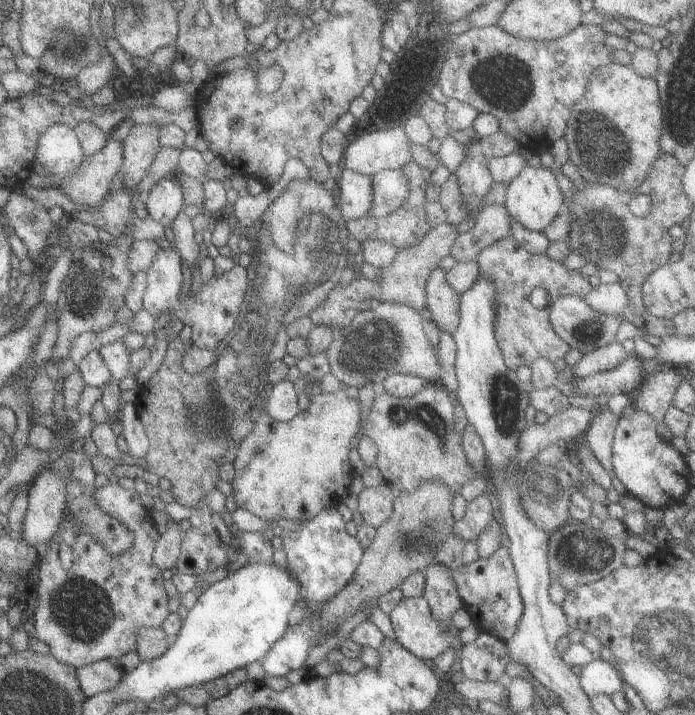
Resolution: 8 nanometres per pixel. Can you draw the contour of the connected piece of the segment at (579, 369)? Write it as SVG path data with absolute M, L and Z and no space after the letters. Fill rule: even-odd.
M618 342L595 348L591 352L582 354L581 359L572 366L573 379L611 370L621 364L628 355Z

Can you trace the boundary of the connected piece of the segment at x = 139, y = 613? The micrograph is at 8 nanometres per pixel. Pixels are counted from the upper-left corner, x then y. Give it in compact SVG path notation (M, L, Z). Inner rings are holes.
M108 483L106 486L95 488L95 490L93 490L93 502L100 505L101 510L103 510L105 514L113 516L121 526L125 526L125 528L131 532L133 540L131 540L129 548L121 552L121 554L113 554L113 556L111 556L109 552L105 552L105 548L103 548L97 540L93 540L93 536L87 536L85 532L81 532L81 528L79 528L77 524L73 524L71 516L64 515L61 524L59 524L59 528L57 528L57 532L55 532L51 537L51 540L47 542L47 548L42 552L42 555L39 557L39 561L37 561L36 564L38 580L37 586L35 586L35 596L37 596L37 604L35 604L35 610L33 610L33 615L31 616L33 630L36 630L36 635L34 635L34 637L48 646L49 654L53 656L57 662L61 662L61 664L65 664L65 666L71 666L71 668L74 669L79 668L80 666L85 666L96 660L119 657L122 654L134 650L136 630L139 630L141 627L159 627L161 622L163 622L163 619L170 613L167 604L168 597L165 595L165 590L163 589L161 571L151 560L155 541L159 538L160 534L157 533L157 530L155 530L152 523L150 510L141 505L135 489L125 489L121 487L120 483Z

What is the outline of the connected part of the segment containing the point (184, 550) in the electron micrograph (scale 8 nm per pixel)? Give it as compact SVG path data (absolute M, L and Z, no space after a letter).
M202 497L192 508L188 518L189 528L183 531L180 538L180 550L174 564L179 573L195 575L207 570L215 570L226 564L226 553L231 541L229 527L221 519L221 515L209 508Z

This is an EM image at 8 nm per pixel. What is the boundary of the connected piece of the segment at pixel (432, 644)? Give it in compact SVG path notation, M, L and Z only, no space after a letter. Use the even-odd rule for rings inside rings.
M422 596L402 597L388 617L396 641L418 659L433 660L451 645L453 637L433 620Z

